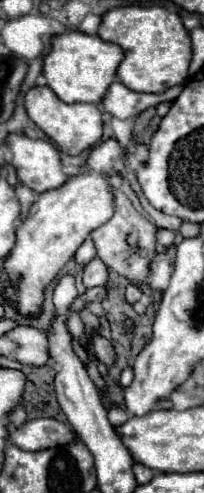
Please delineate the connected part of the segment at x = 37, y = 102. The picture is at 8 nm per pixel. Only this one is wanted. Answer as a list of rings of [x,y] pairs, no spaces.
[[[34,87],[26,93],[24,107],[28,111],[28,117],[68,155],[80,155],[102,139],[102,113],[92,103],[66,105],[50,87]]]

